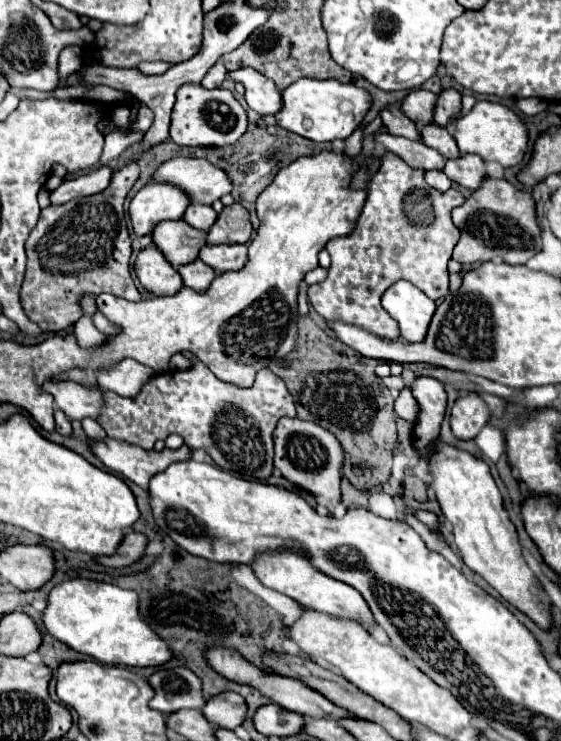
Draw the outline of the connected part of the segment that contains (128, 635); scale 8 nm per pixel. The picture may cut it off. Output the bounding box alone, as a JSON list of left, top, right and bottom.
[42,578,172,666]

